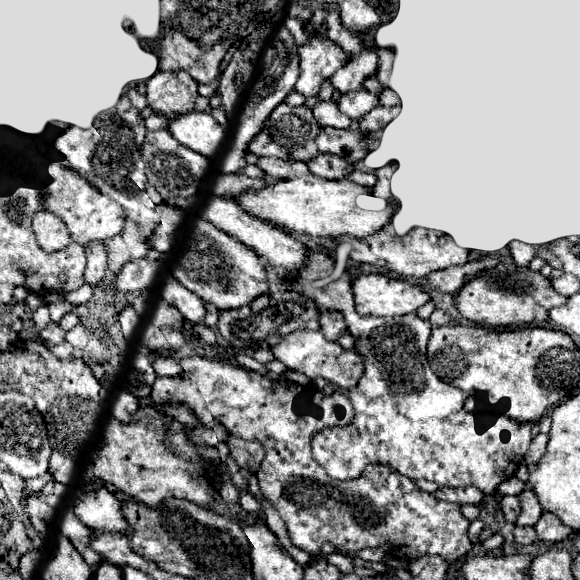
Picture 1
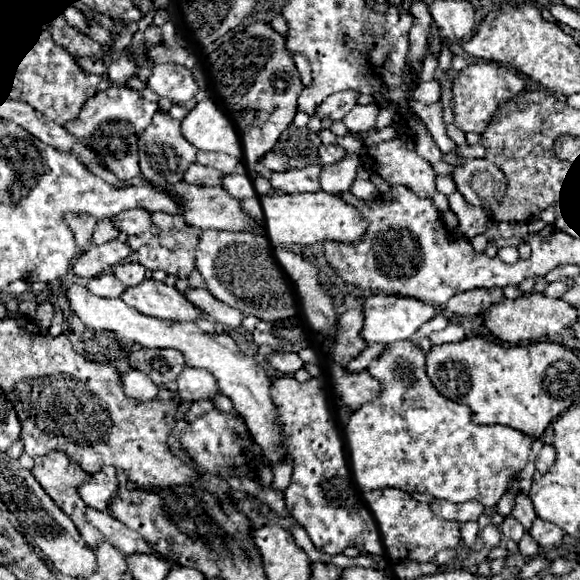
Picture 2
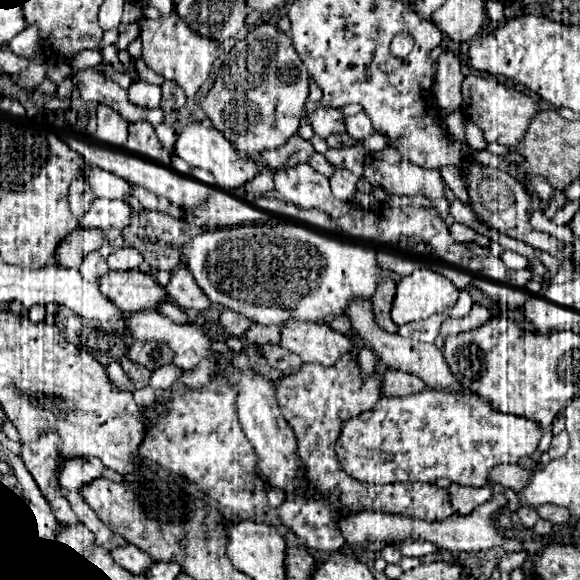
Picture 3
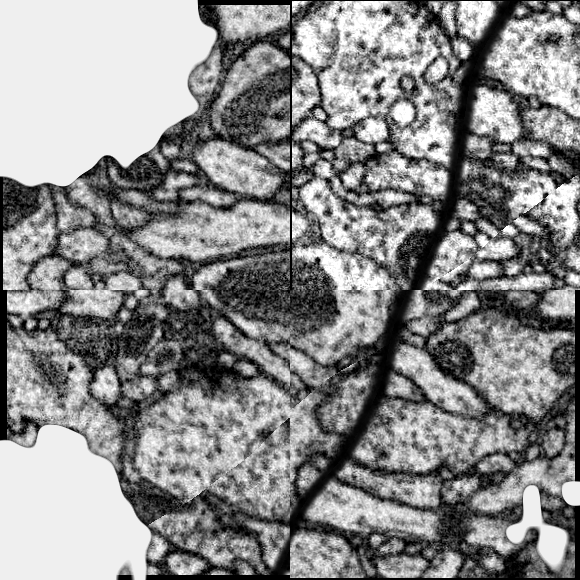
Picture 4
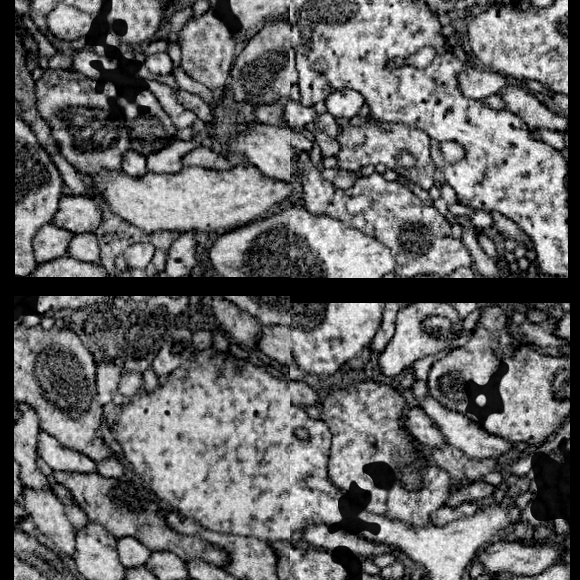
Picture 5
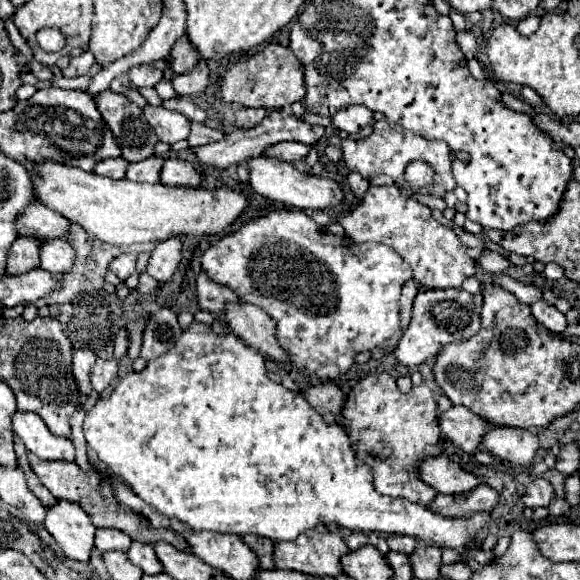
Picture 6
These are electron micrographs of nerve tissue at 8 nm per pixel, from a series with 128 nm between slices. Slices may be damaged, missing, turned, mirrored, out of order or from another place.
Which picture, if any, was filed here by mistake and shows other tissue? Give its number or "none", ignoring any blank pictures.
none

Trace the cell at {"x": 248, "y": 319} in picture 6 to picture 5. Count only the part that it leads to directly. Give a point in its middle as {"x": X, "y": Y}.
{"x": 289, "y": 347}

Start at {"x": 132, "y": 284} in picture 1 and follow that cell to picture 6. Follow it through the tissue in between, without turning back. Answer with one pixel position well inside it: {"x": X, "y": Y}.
{"x": 24, "y": 258}

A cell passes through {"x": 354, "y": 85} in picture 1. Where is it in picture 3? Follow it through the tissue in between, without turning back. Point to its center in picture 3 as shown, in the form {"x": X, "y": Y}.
{"x": 325, "y": 122}

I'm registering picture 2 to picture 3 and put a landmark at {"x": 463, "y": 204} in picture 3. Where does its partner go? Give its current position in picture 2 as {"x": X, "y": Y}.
{"x": 458, "y": 194}

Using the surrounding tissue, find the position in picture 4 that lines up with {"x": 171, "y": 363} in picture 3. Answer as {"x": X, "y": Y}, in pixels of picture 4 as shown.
{"x": 172, "y": 376}

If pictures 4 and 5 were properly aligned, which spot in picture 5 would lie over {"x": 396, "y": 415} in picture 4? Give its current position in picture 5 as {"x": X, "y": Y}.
{"x": 398, "y": 445}

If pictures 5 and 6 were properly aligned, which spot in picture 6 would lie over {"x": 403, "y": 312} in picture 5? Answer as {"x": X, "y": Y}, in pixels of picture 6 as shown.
{"x": 414, "y": 300}

